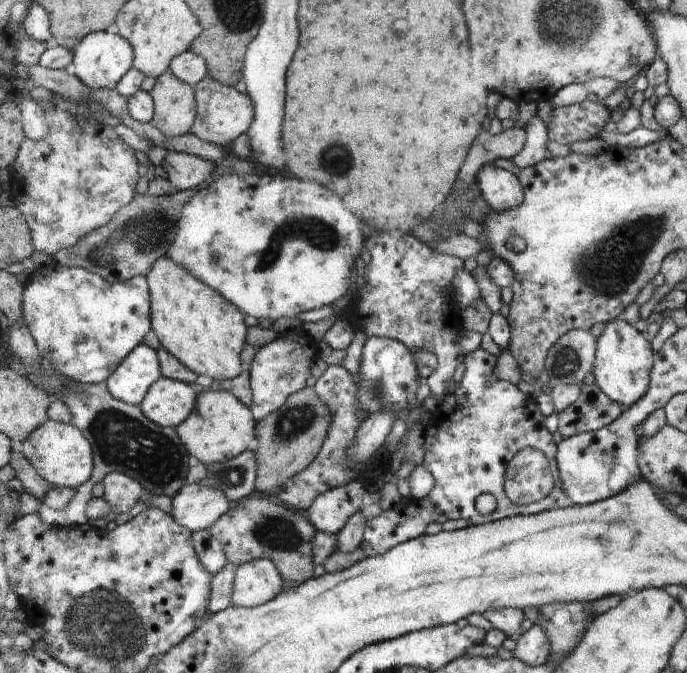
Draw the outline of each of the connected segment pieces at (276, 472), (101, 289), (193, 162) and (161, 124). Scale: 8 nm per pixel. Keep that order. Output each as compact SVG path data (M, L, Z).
M312 387L291 394L282 408L257 422L254 452L258 463L258 476L255 492L276 497L282 485L286 485L295 474L306 469L318 456L319 450L325 444L331 422L330 407L322 402Z
M44 266L34 278L26 279L23 304L27 325L36 337L41 355L52 370L74 382L104 383L118 365L143 342L151 329L151 295L147 278L132 278L123 283L109 283L104 275L82 267Z
M167 151L159 171L178 191L196 189L214 174L214 163L186 153Z
M168 70L156 79L149 93L155 97L156 114L148 125L155 126L168 138L194 132L198 103L193 87Z

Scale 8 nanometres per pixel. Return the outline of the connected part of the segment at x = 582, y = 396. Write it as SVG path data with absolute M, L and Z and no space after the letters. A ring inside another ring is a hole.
M596 383L582 384L578 398L568 408L557 413L557 430L563 439L578 433L597 431L614 422L625 410L621 404L608 398Z

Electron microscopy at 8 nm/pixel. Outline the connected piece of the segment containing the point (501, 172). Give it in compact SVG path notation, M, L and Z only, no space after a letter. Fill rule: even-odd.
M493 164L481 167L476 183L479 194L496 212L508 212L524 202L525 190L519 177Z

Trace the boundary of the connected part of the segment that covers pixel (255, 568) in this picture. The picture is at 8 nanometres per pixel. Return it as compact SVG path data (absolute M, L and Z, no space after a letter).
M259 559L239 565L231 596L232 606L255 607L283 591L283 575L271 560Z

